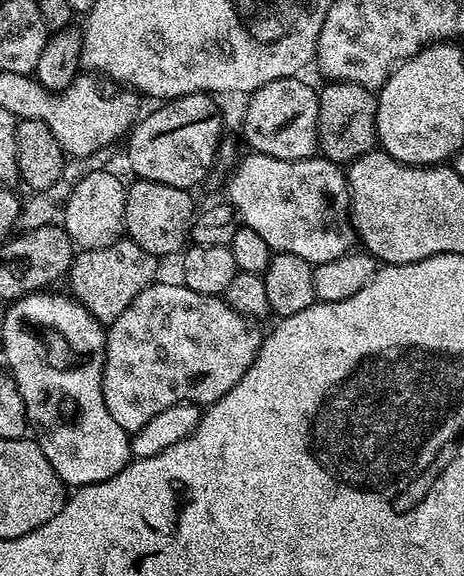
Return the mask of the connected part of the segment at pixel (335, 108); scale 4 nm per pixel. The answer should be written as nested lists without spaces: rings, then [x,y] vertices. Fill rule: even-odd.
[[[358,82],[324,83],[317,95],[319,120],[317,121],[317,149],[328,162],[348,164],[359,156],[371,152],[377,145],[377,94],[360,86]]]

